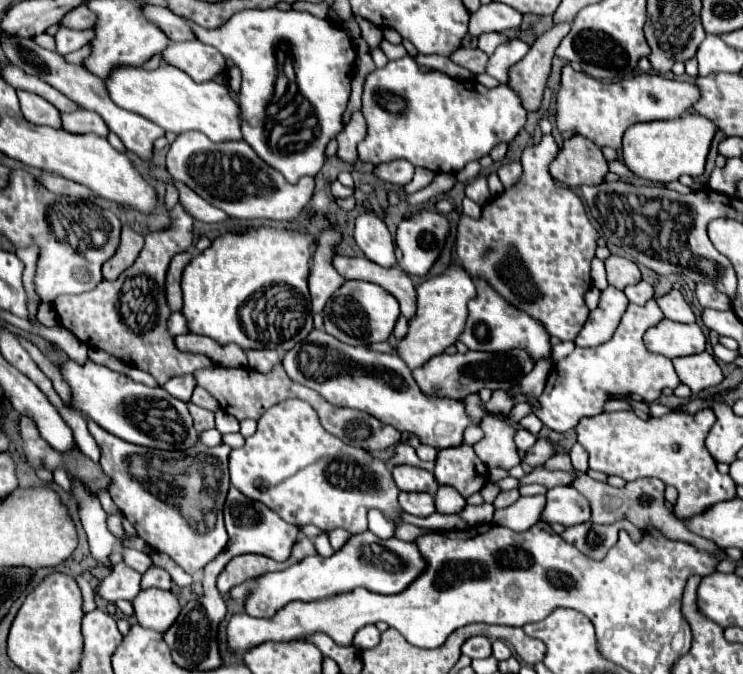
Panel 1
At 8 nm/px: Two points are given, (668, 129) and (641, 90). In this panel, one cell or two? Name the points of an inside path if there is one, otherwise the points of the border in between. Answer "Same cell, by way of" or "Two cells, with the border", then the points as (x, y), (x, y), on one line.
Two cells, with the border (622, 149), (623, 136), (633, 124), (674, 120), (688, 113)

